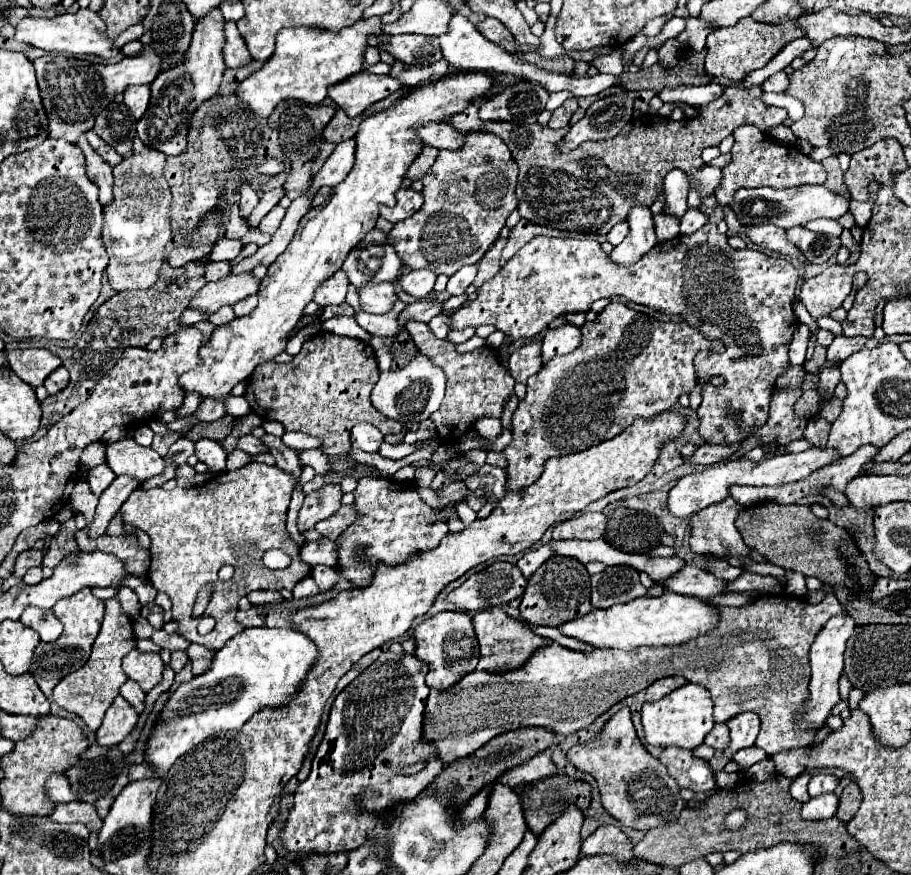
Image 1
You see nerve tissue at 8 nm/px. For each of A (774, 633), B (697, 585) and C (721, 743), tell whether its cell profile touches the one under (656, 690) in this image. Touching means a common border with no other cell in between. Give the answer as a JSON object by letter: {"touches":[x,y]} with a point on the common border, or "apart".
{"A":{"touches":[665,677]},"B":"apart","C":"apart"}

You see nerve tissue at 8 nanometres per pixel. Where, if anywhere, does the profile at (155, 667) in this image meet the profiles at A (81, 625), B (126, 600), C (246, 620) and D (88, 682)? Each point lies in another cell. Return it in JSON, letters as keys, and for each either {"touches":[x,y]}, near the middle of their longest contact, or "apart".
{"A":"apart","B":"apart","C":"apart","D":{"touches":[122,660]}}

